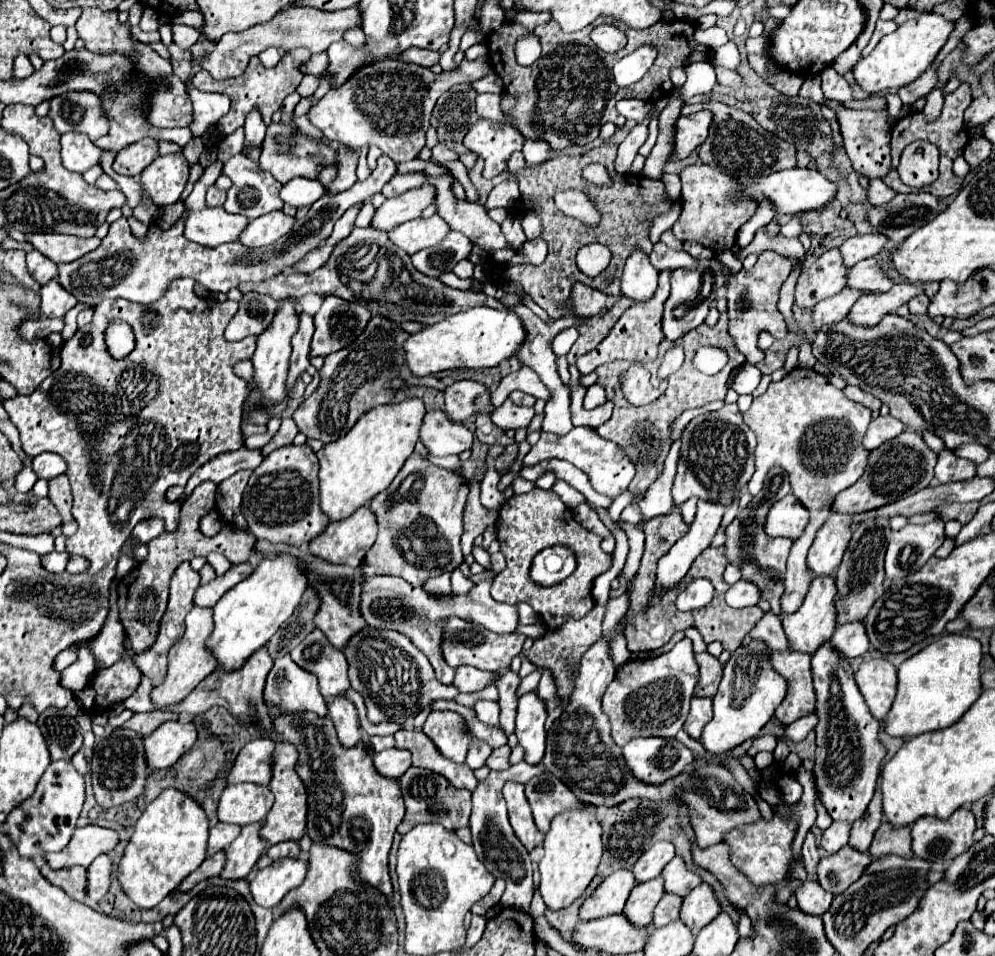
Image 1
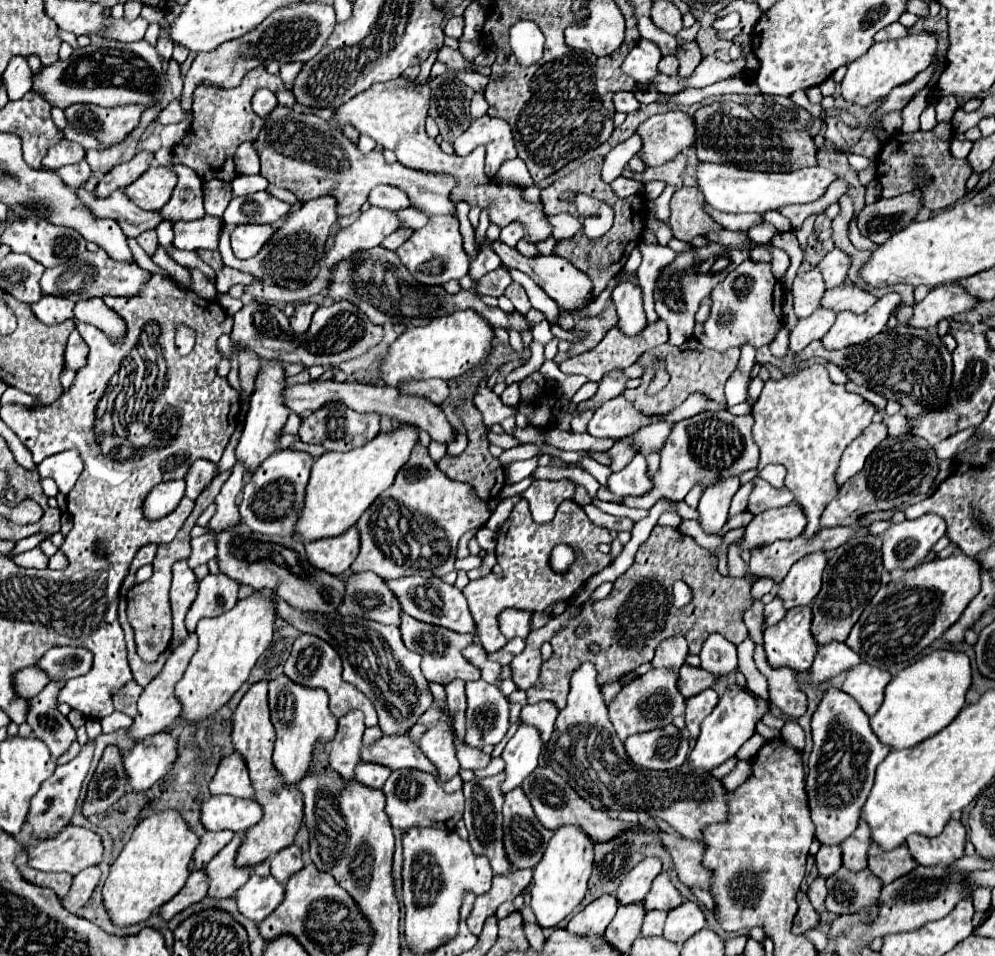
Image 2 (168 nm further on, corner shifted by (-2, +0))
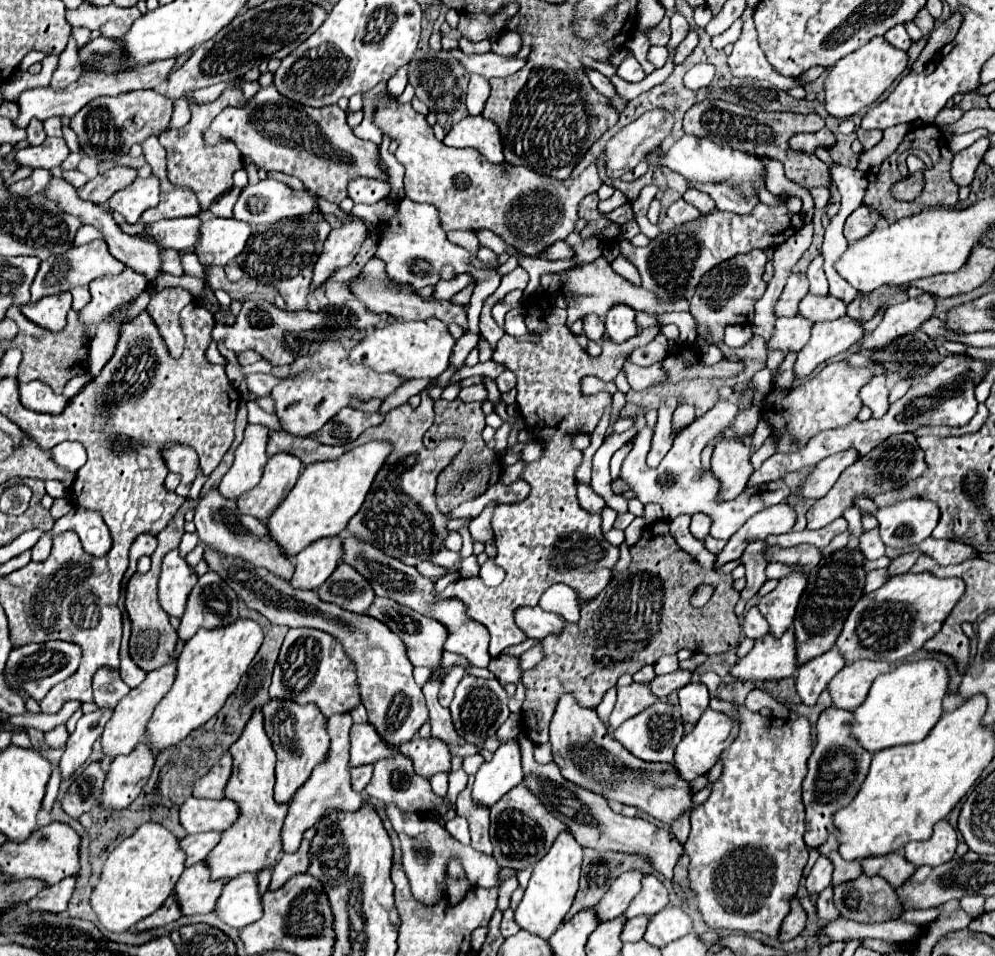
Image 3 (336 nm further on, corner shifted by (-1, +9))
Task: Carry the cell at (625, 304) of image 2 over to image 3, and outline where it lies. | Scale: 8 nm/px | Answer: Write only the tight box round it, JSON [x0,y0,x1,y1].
[605,305,637,343]

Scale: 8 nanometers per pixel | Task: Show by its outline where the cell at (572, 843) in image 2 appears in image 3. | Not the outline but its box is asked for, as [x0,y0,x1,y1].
[515,831,583,939]

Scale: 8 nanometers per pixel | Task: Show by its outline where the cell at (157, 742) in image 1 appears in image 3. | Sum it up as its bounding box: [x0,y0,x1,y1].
[101,741,155,809]

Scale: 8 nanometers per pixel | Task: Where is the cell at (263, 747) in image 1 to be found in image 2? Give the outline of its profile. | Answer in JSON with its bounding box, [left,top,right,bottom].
[210,752,254,798]

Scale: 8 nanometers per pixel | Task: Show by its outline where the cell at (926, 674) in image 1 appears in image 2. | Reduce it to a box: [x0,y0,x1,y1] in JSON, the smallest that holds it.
[870,650,970,750]

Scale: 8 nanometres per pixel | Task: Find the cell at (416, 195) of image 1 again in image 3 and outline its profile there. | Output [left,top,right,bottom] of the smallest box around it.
[313,217,367,287]

